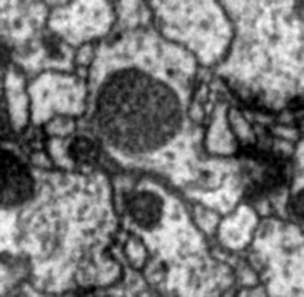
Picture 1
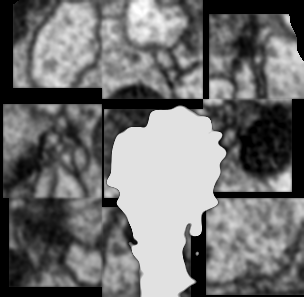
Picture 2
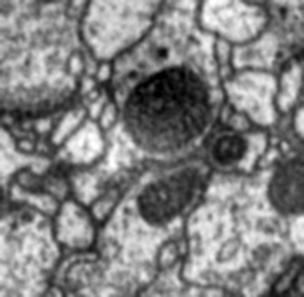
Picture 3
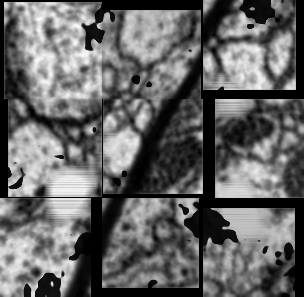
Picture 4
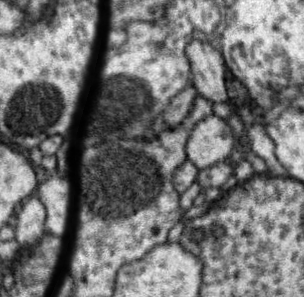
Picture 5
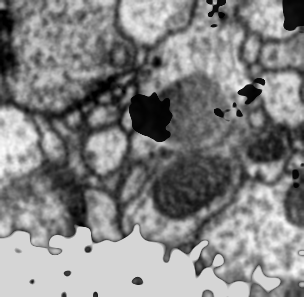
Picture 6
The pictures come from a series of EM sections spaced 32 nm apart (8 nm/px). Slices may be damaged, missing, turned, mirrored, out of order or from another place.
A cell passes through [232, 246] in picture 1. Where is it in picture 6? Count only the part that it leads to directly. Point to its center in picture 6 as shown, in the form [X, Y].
[102, 213]

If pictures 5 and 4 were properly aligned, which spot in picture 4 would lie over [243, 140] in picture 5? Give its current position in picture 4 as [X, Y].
[93, 158]

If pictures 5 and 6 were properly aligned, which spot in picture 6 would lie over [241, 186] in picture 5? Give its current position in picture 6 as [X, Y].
[75, 103]

